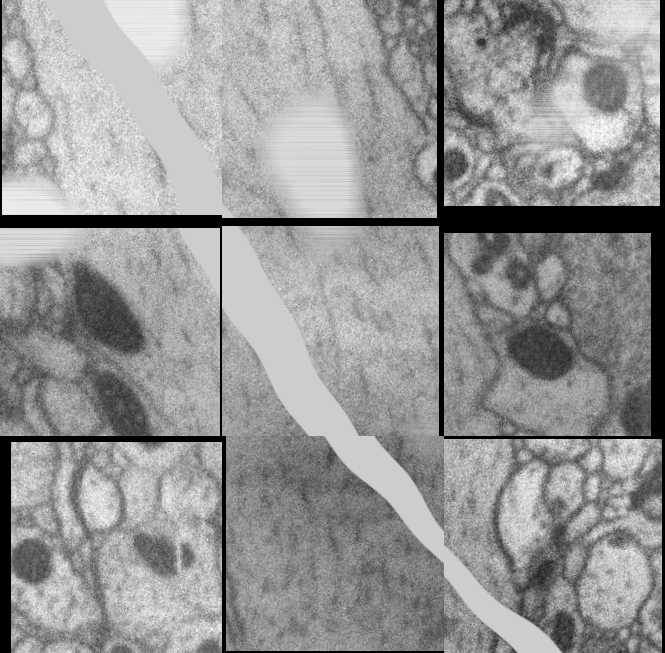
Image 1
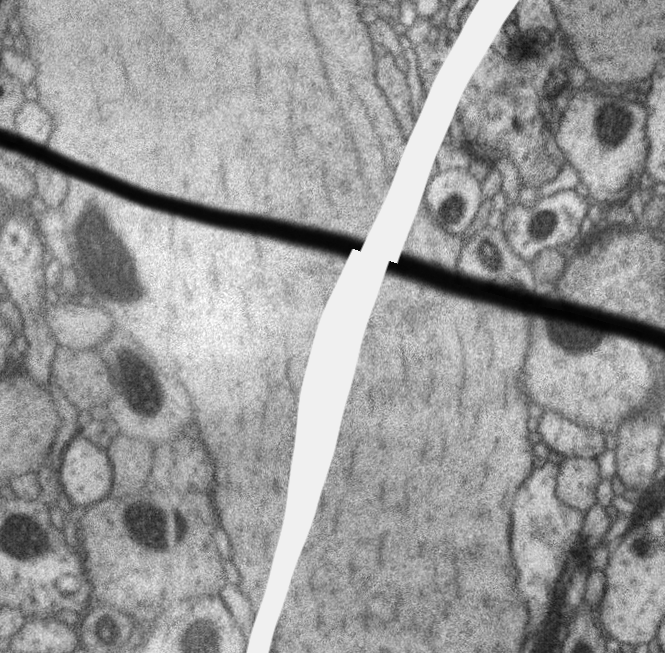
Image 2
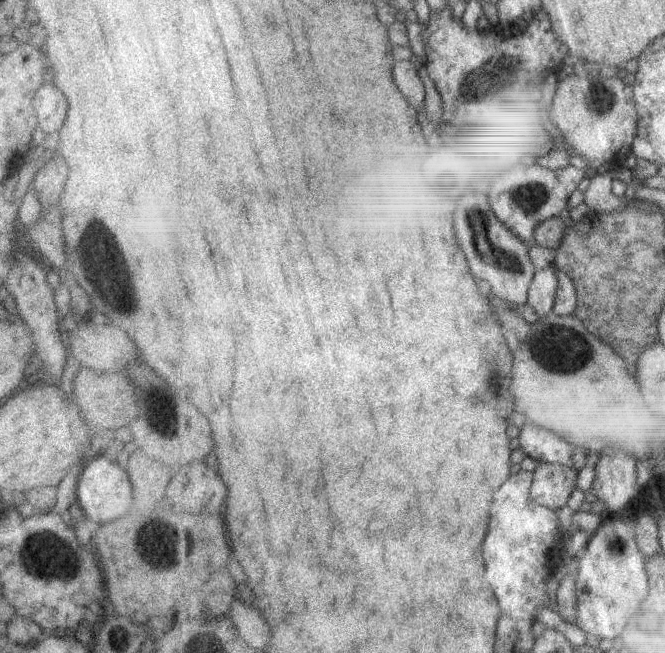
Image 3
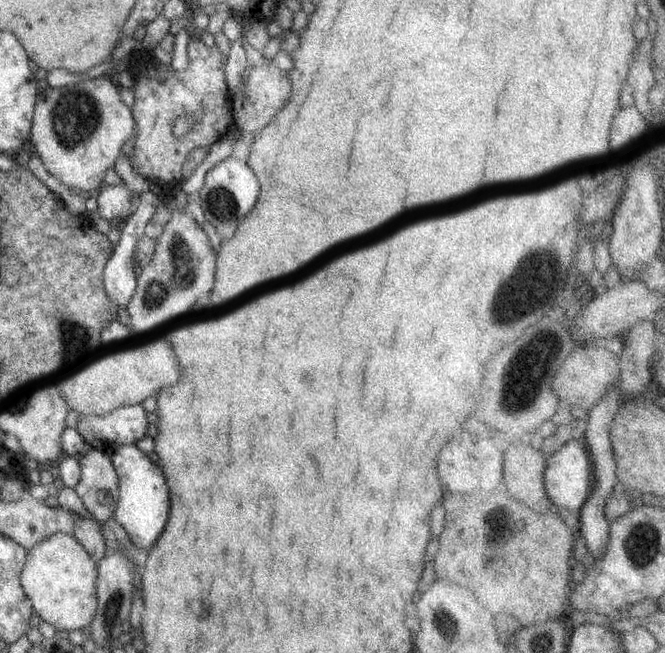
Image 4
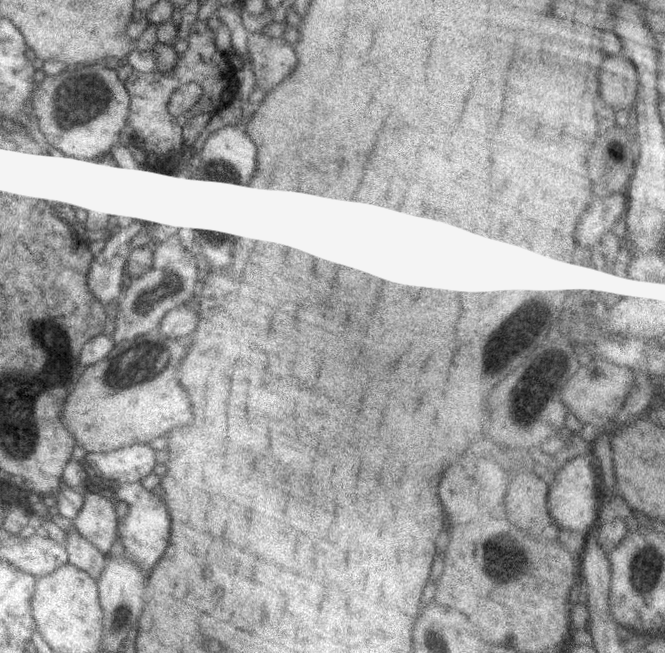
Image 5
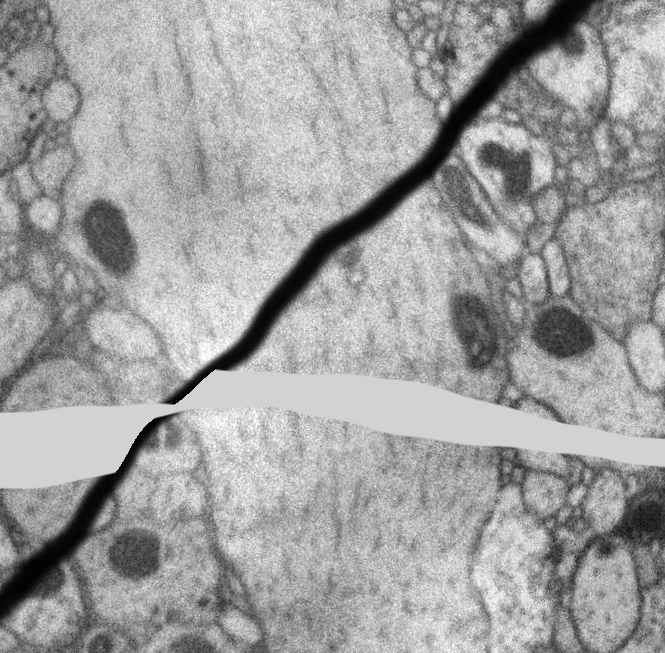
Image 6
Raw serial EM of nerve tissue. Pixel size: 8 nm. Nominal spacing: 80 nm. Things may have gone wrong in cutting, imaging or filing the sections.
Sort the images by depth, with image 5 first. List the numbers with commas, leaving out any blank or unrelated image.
5, 4, 1, 2, 3, 6

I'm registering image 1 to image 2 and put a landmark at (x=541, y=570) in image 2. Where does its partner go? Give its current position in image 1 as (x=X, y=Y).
(x=523, y=564)

